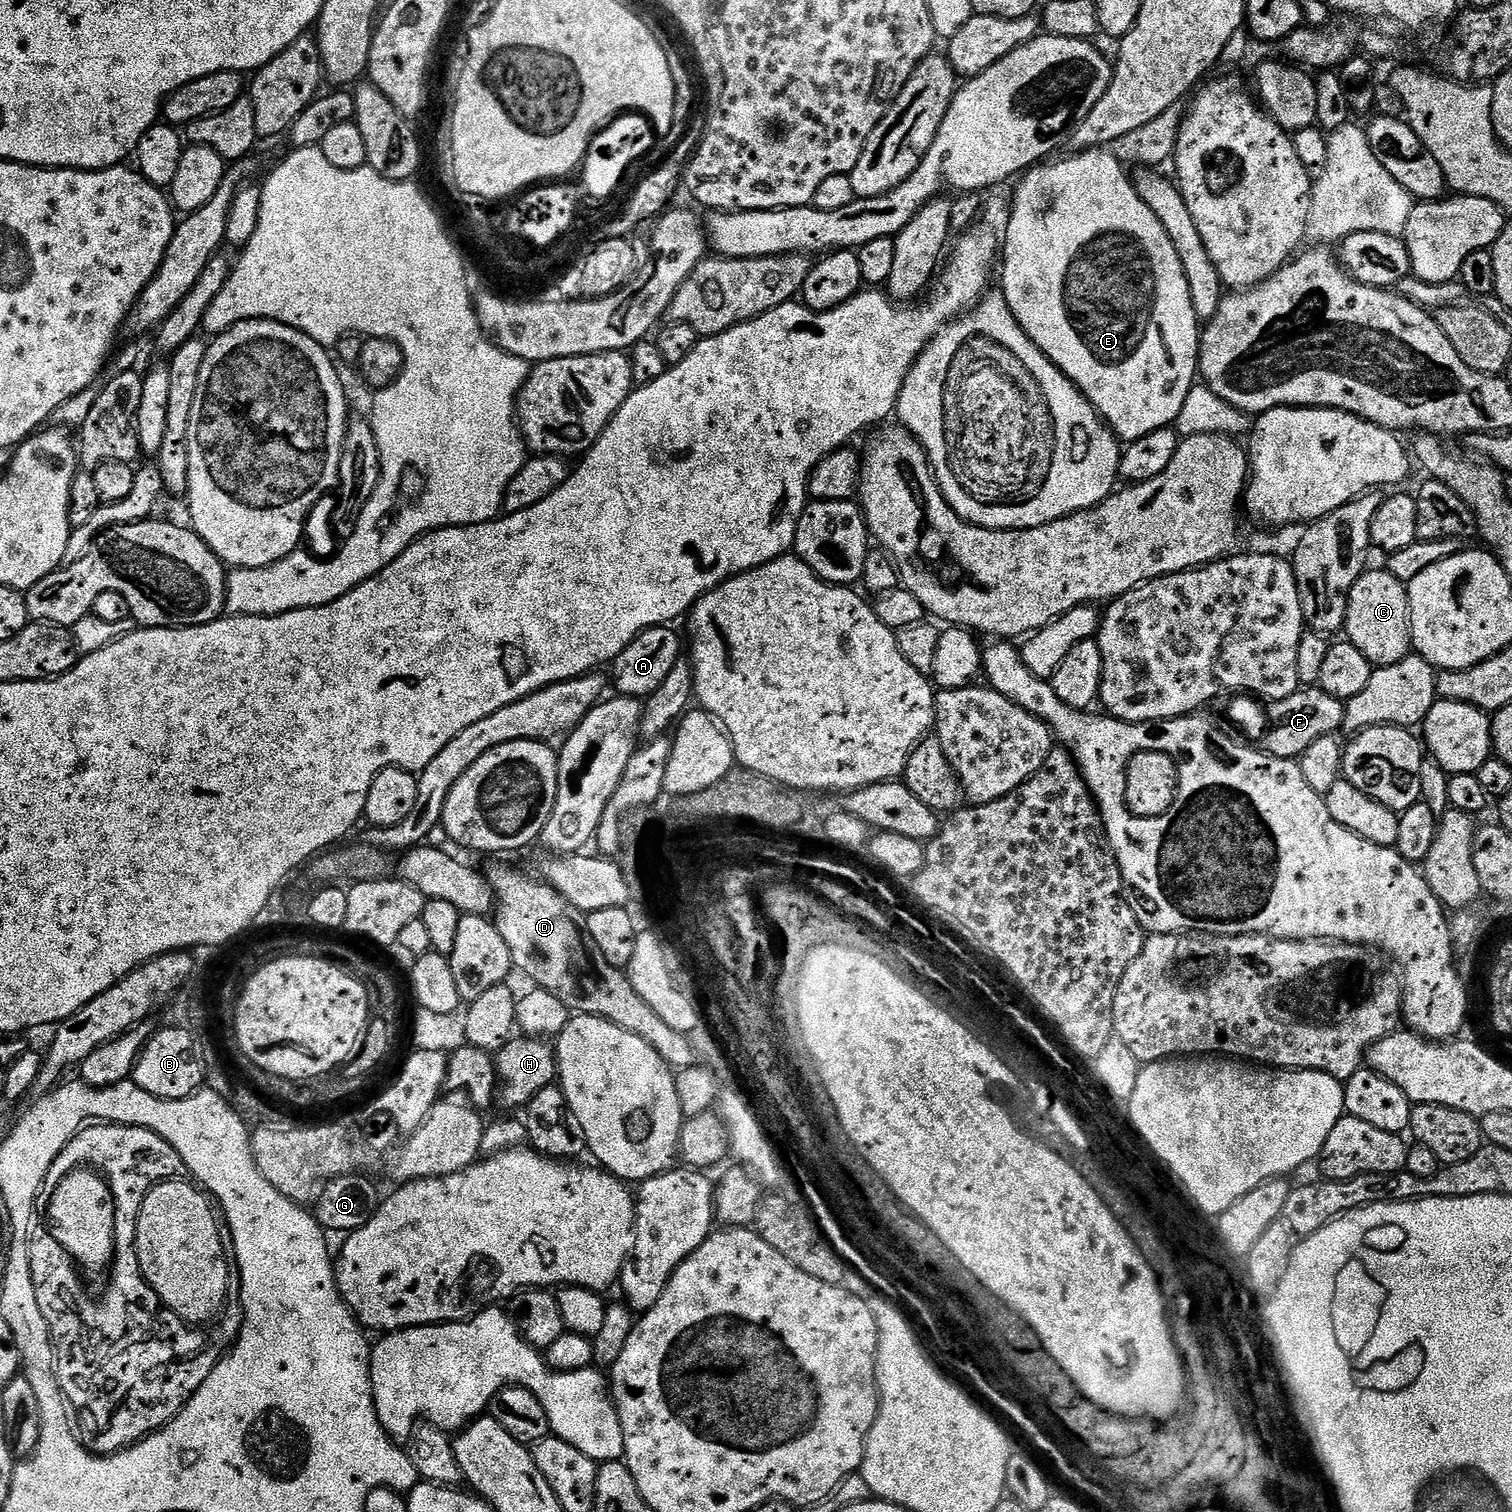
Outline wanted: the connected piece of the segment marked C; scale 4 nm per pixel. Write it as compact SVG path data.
M1365 570L1348 592L1348 609L1343 631L1348 632L1347 643L1353 644L1376 668L1394 666L1413 651L1408 585L1387 570Z

